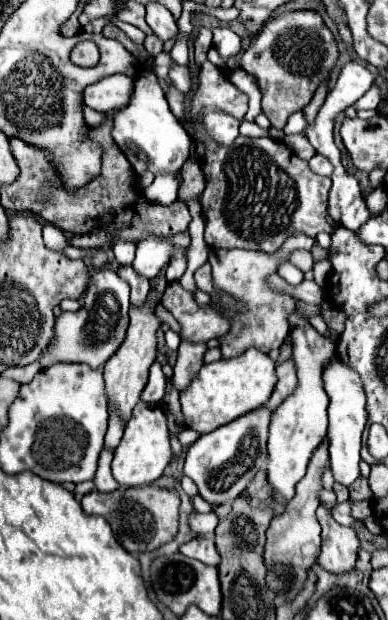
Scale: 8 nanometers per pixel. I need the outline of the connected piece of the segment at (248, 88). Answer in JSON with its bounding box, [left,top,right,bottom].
[228,68,262,122]

